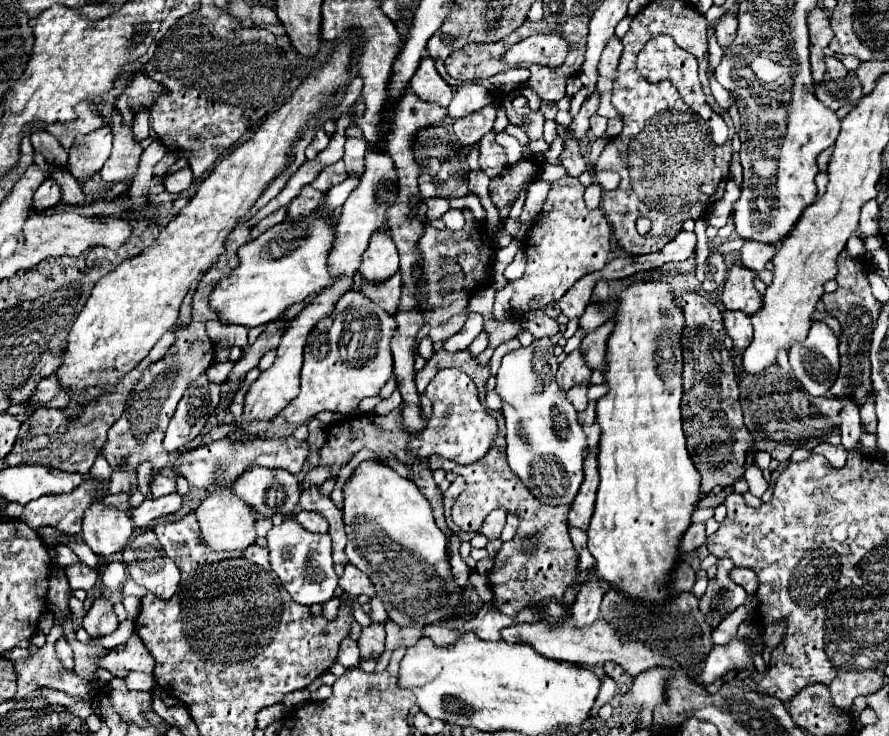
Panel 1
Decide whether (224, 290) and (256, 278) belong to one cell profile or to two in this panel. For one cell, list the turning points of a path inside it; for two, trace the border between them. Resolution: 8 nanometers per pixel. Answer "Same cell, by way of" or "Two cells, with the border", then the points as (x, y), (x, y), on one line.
Same cell, by way of (240, 294)

